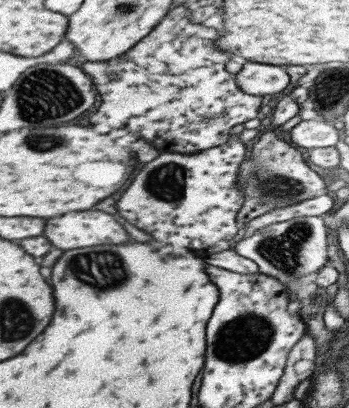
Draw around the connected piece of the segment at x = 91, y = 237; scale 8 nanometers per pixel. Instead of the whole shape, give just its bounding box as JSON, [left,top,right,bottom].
[45,211,129,249]

